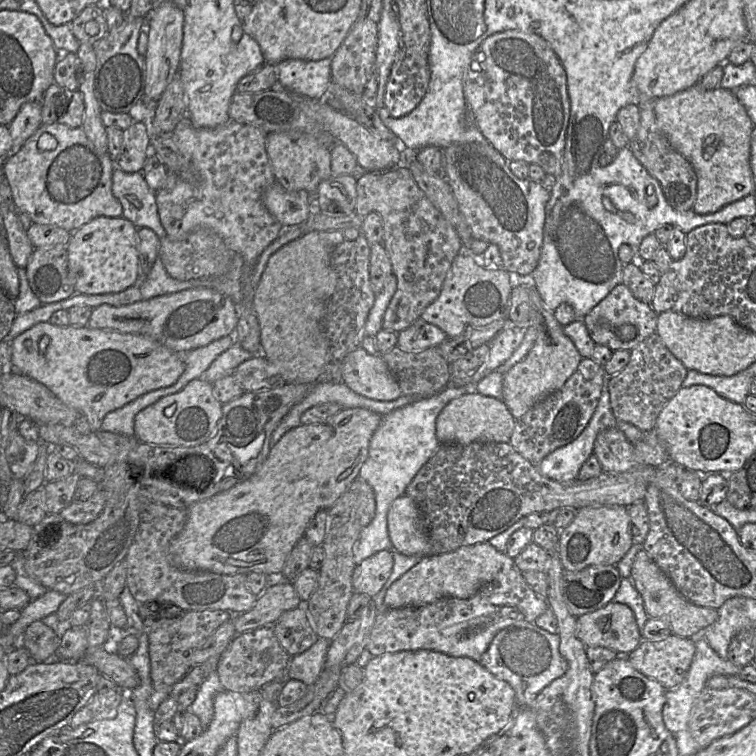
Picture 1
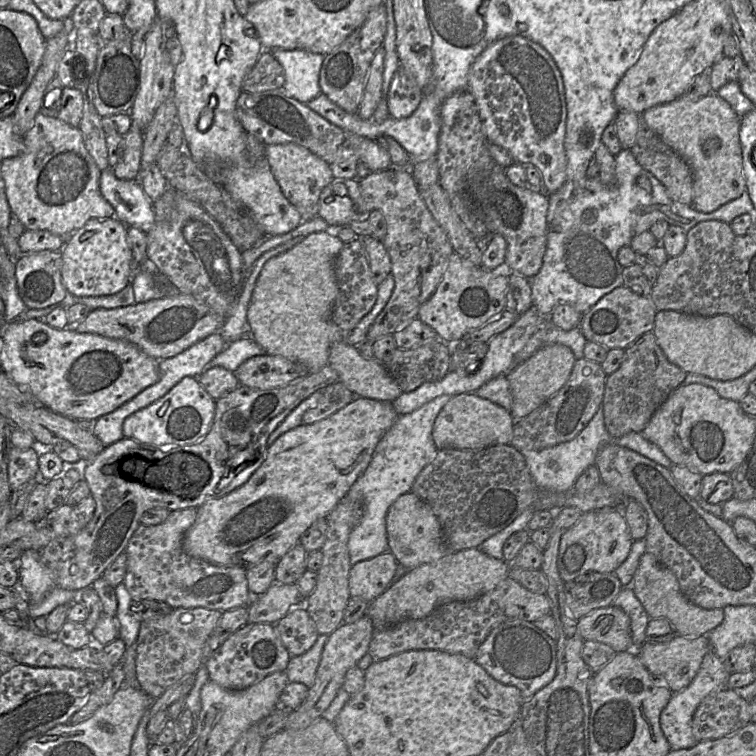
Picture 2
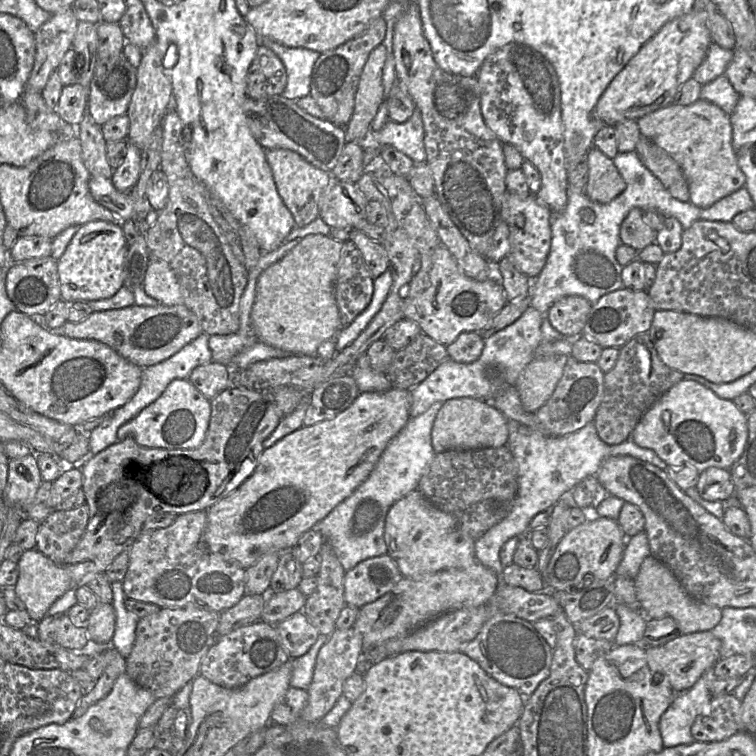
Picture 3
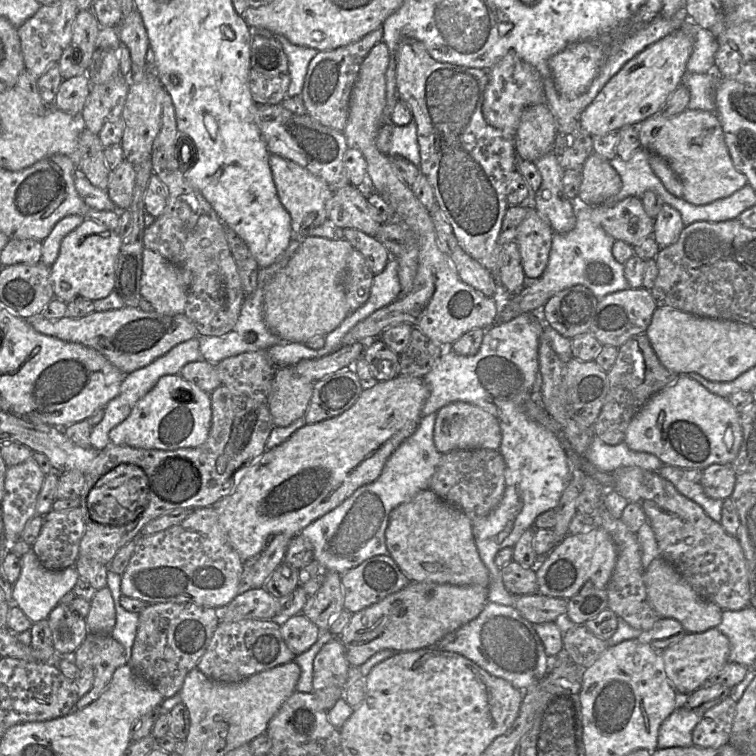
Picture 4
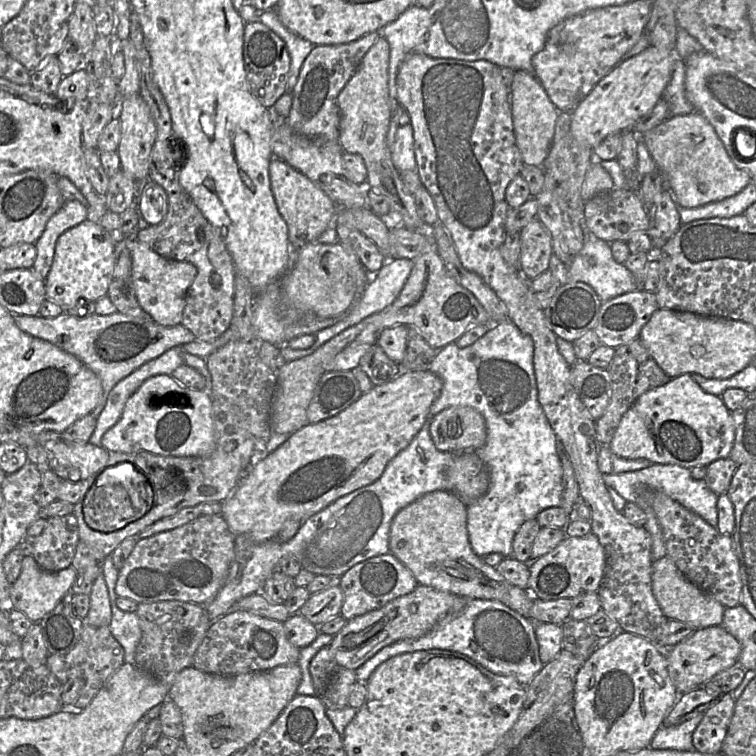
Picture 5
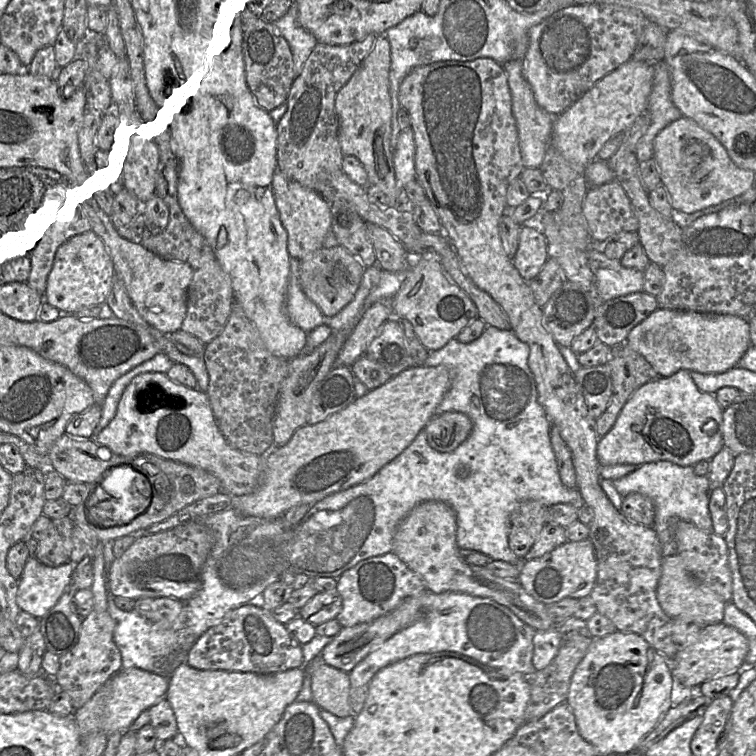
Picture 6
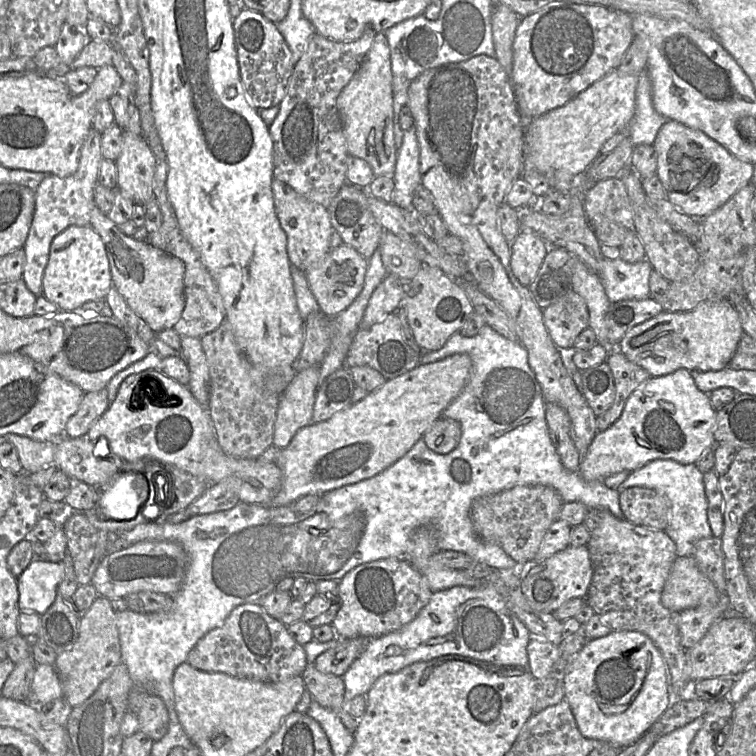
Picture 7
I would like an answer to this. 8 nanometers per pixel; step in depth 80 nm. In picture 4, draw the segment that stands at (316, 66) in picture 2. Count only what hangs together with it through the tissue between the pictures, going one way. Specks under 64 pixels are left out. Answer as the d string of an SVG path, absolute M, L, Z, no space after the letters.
M265 28L252 29L255 34L268 38L275 38L282 44L283 50L288 59L288 69L290 74L287 97L301 95L308 65L319 51L314 48L295 45L283 35L271 32Z

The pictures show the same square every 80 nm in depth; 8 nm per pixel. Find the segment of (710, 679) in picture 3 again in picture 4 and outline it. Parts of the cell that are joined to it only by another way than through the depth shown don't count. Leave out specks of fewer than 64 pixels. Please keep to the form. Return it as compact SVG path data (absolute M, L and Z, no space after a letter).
M678 705L662 722L658 732L657 747L665 749L692 746L692 732L702 717L703 712L689 709L685 705Z

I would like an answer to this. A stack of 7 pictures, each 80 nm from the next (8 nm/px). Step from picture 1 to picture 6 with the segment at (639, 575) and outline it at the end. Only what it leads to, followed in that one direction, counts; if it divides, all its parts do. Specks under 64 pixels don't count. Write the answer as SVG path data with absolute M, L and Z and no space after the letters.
M678 554L663 557L662 571L657 586L657 599L670 618L692 620L700 625L723 622L725 602L716 592L696 580L686 569Z

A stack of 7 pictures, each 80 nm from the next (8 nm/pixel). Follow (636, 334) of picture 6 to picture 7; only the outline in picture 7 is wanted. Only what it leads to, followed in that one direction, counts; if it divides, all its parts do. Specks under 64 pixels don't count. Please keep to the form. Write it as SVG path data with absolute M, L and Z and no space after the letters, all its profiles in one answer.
M706 300L691 311L663 311L632 327L615 348L651 376L663 376L680 368L717 371L729 366L744 333L739 313L729 300Z

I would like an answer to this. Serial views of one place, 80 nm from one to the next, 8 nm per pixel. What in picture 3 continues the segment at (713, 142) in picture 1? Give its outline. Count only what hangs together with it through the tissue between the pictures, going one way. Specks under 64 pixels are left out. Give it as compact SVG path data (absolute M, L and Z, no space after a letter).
M698 99L691 105L671 103L637 120L642 137L665 150L681 167L689 187L690 202L708 208L746 184L732 145L730 115L714 103Z

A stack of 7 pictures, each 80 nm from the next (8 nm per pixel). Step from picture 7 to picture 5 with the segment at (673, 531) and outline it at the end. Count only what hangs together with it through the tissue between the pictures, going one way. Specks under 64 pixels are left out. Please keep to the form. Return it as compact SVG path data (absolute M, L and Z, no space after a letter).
M653 463L649 467L638 471L619 474L603 474L603 480L607 487L615 489L627 502L635 502L646 512L647 521L644 528L651 536L651 554L653 562L665 557L667 555L667 550L662 528L651 505L651 494L647 492L648 490L657 490L668 495L687 509L701 516L713 527L718 527L718 495L708 487L704 479L694 479L691 469L689 468L674 464Z

